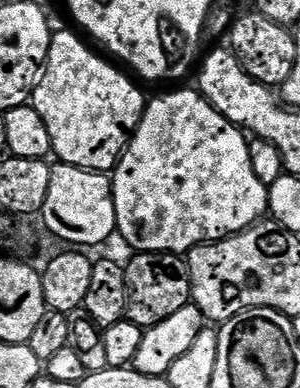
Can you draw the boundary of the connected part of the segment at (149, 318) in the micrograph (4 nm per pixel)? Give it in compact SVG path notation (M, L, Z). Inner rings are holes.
M141 252L132 257L132 260L125 264L129 290L126 319L146 330L157 326L157 322L165 322L165 318L170 318L172 314L177 314L177 310L192 303L191 272L187 269L187 261L182 255Z

